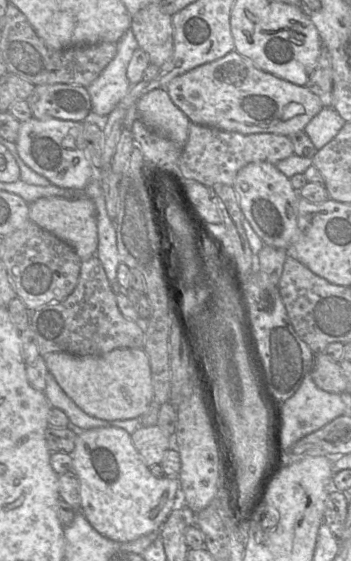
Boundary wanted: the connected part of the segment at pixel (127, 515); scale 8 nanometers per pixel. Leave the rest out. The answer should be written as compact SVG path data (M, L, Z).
M98 427L77 431L75 448L70 455L72 470L80 482L80 510L91 526L110 540L130 542L160 530L170 512L180 503L179 477L154 477L141 460L131 435L122 428Z

